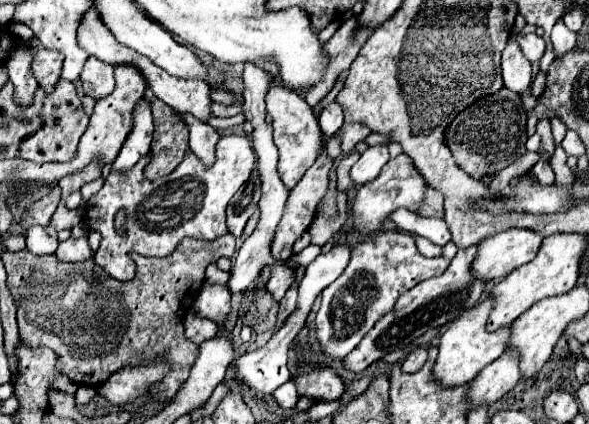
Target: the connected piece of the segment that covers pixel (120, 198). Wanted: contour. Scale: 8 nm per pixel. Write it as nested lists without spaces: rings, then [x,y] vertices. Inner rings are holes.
[[[225,135],[217,143],[217,161],[209,169],[205,169],[189,151],[185,161],[169,177],[149,181],[143,177],[147,161],[149,155],[127,173],[109,173],[105,185],[89,199],[85,211],[87,227],[97,229],[103,237],[97,249],[97,265],[119,281],[129,281],[133,277],[133,253],[143,257],[167,257],[183,237],[217,239],[227,235],[225,209],[237,189],[249,179],[257,157],[245,135]],[[119,209],[127,211],[127,237],[115,233],[113,219]]]

